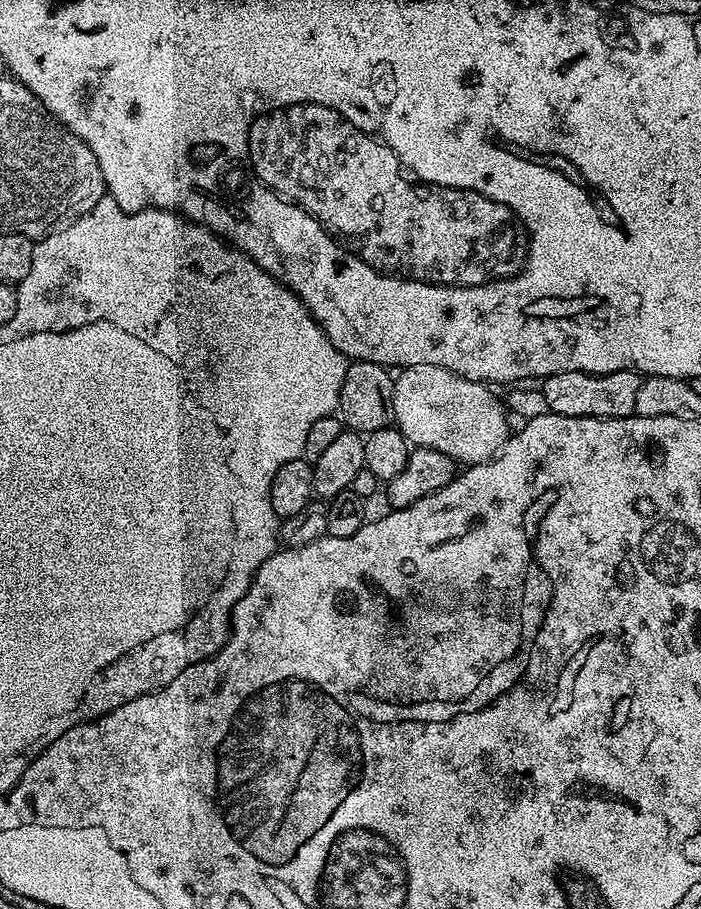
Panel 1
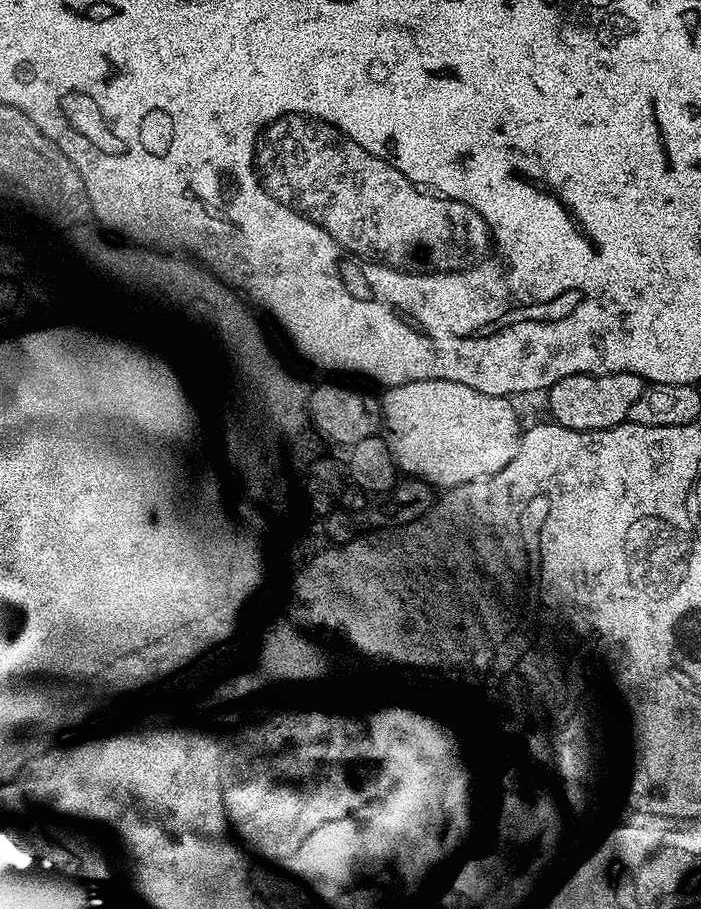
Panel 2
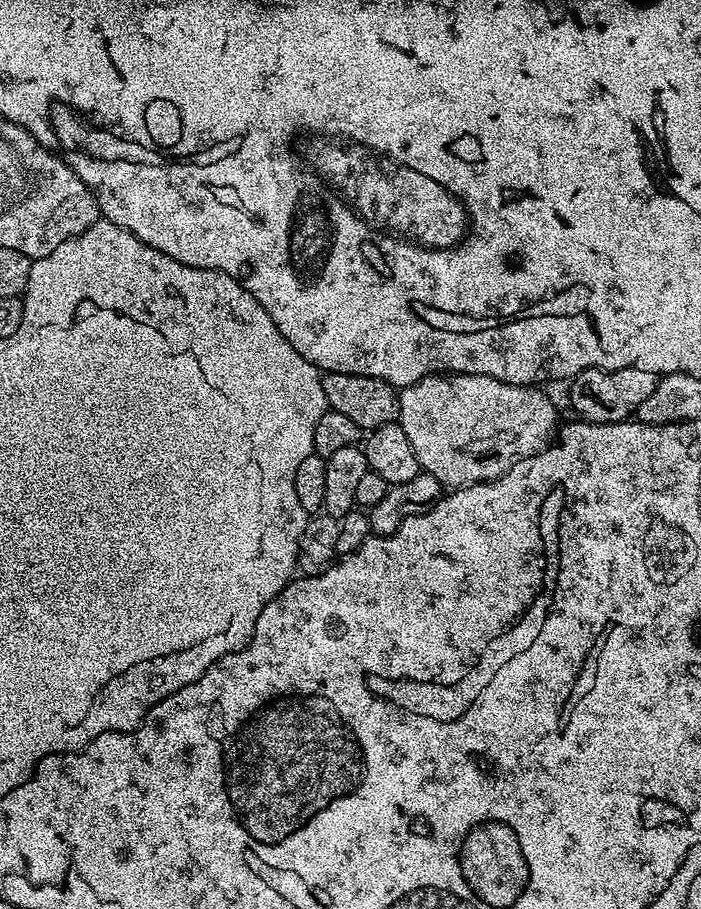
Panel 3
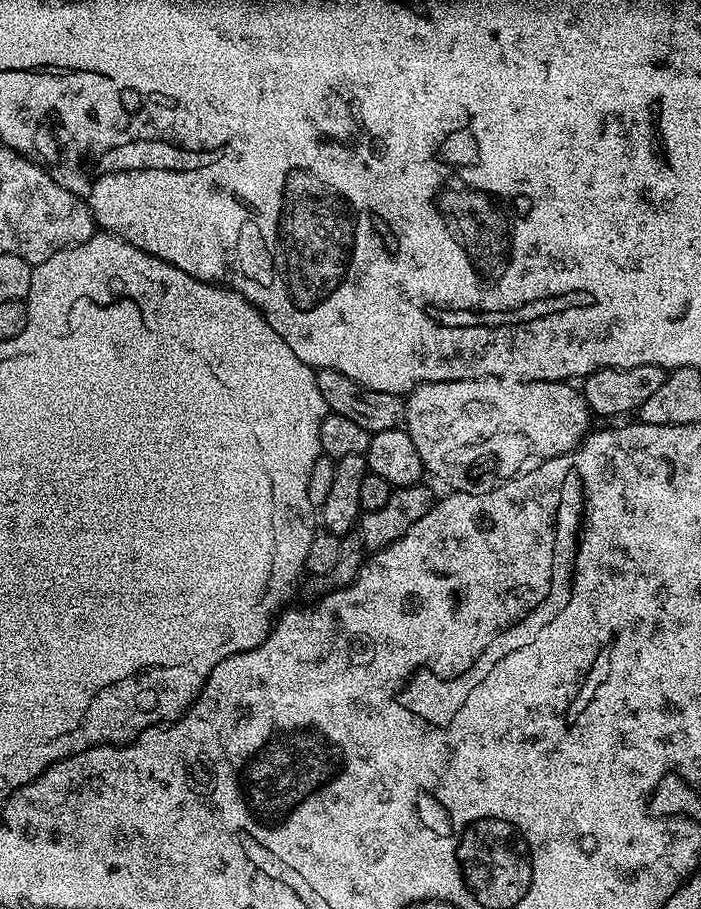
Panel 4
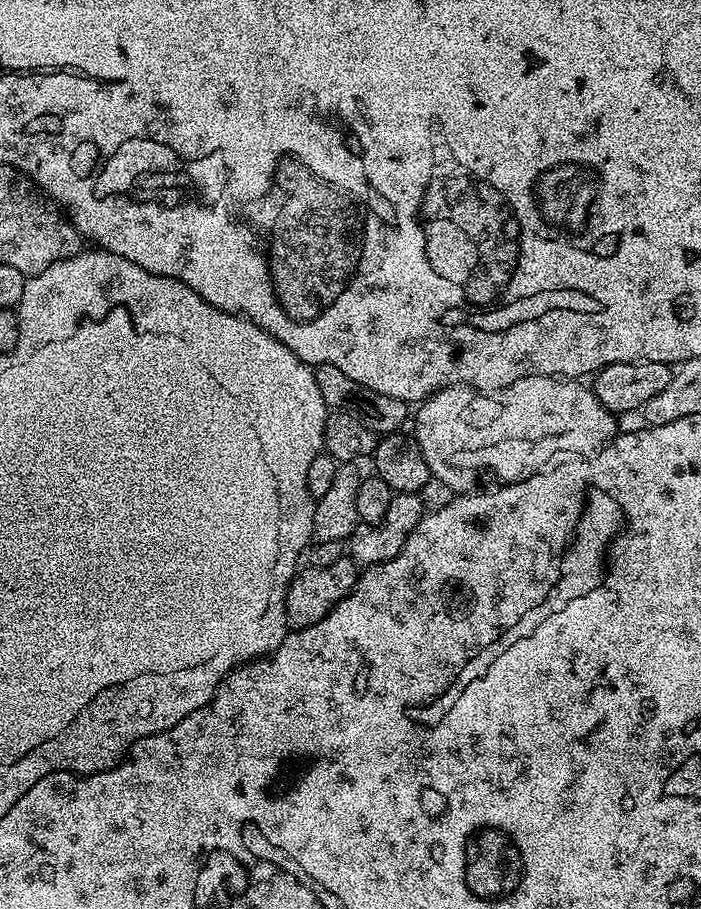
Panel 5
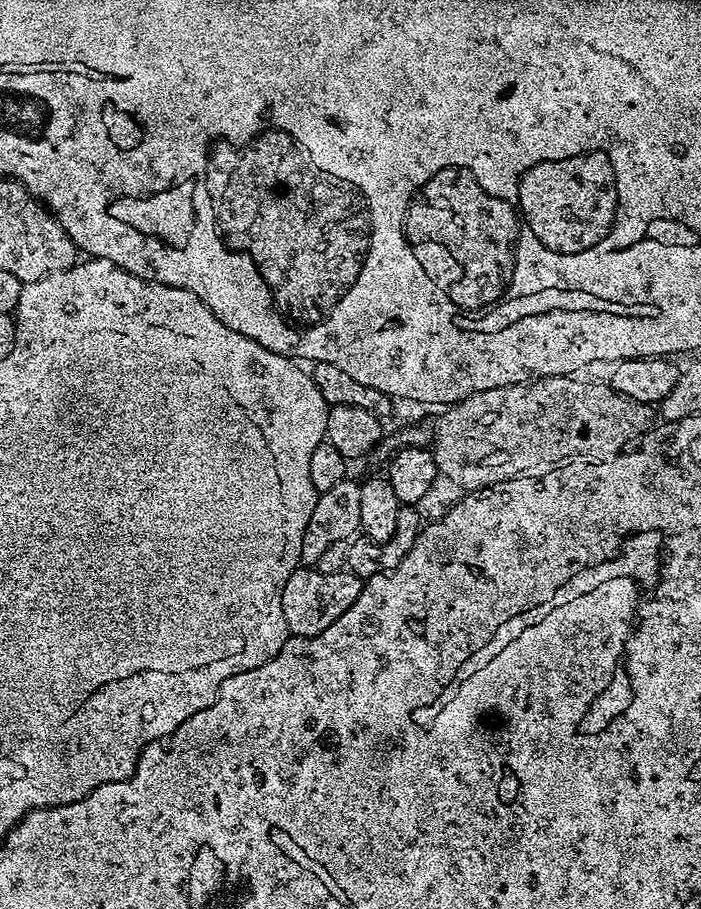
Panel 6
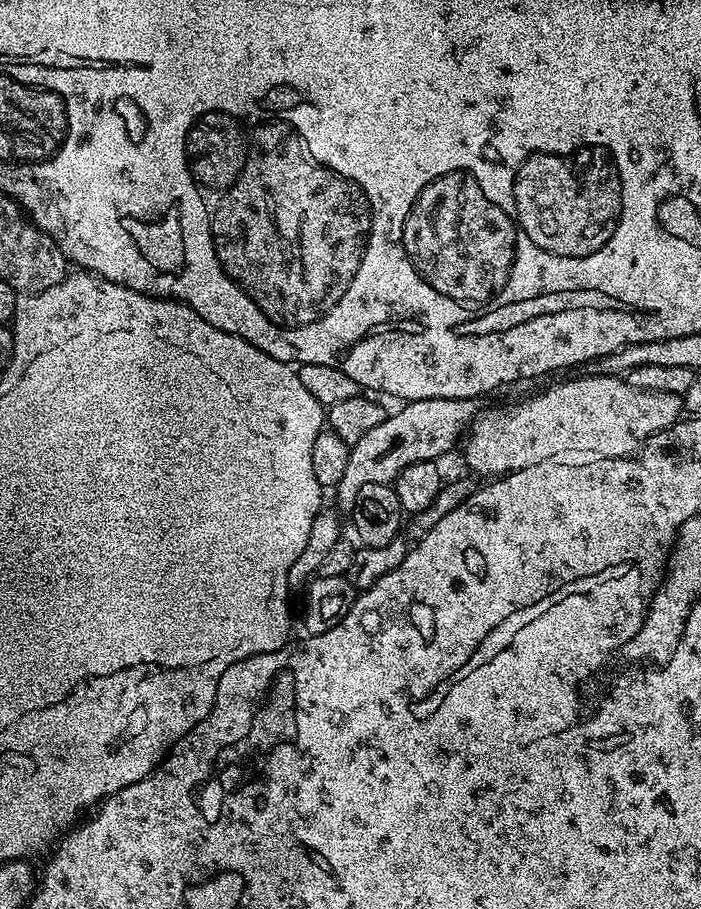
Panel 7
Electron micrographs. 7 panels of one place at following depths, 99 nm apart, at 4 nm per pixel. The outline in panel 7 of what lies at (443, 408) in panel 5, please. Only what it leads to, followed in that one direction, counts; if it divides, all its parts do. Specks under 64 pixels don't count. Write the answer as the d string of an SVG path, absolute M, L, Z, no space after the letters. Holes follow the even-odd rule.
M581 374L577 380L564 380L538 396L532 396L513 408L501 412L484 412L477 415L463 441L464 460L472 472L484 478L499 478L535 464L546 464L557 458L568 458L571 452L585 452L585 457L601 460L618 460L639 453L642 442L681 419L684 401L674 392L647 392L631 388L627 379L618 376L589 376Z

